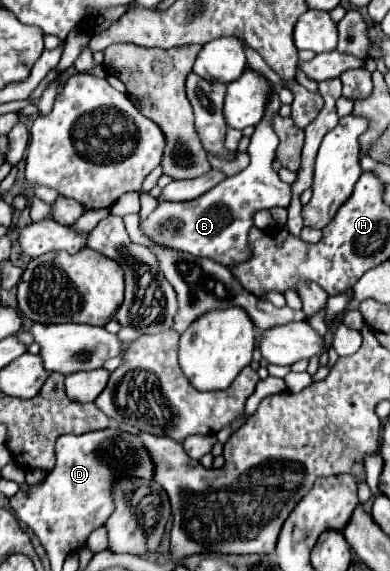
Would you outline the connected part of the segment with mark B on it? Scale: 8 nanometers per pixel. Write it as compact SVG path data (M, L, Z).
M271 88L265 114L261 122L255 126L255 132L247 148L251 162L243 172L225 178L223 182L213 186L207 194L201 194L195 200L189 202L159 200L157 208L139 222L141 234L153 246L181 250L197 258L209 258L227 268L245 262L245 258L251 258L249 230L253 228L255 212L269 210L275 206L289 206L291 200L289 184L281 182L281 178L273 170L275 150L279 144L279 138L273 130L273 116L279 112L279 108L281 108L279 94L275 88Z

